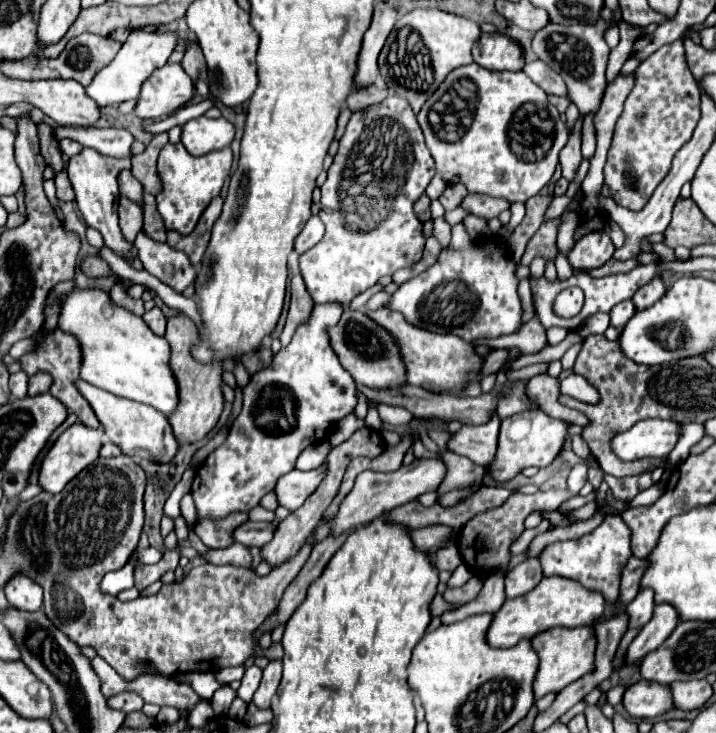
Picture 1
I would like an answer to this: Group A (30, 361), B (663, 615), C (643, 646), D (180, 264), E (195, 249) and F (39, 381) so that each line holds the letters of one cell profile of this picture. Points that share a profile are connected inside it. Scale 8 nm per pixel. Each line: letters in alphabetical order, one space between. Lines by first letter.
A
B C
D
E
F

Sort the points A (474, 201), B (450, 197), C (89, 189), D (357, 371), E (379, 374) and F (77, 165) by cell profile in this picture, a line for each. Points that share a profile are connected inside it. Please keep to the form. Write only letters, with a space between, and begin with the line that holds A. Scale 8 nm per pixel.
A
B
C F
D E

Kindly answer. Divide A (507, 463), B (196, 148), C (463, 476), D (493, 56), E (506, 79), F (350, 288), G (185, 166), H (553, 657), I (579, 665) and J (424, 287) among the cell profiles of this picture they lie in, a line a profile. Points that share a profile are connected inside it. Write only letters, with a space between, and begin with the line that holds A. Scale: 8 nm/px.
A
B
C
D
E
F
G
H I
J

